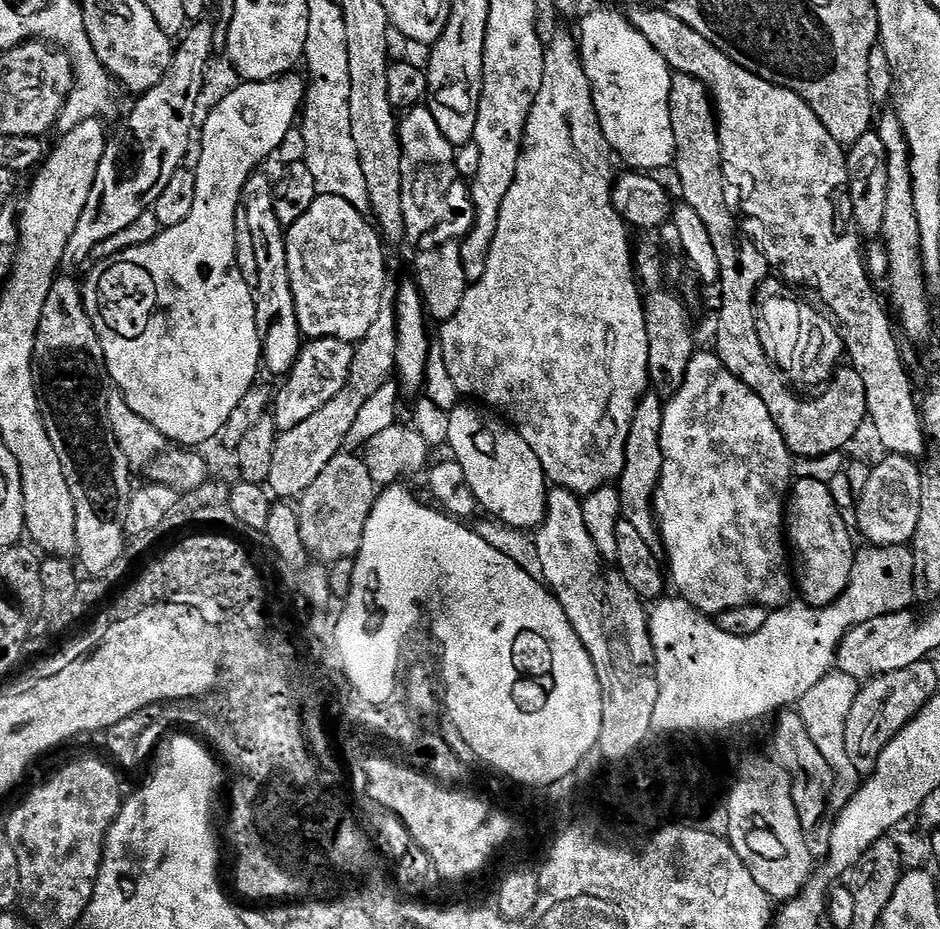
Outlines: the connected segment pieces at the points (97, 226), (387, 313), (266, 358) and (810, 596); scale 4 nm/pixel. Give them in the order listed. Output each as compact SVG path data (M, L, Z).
M210 18L195 21L184 33L177 48L173 51L170 70L163 76L157 86L152 87L148 92L141 93L128 118L128 132L118 140L113 139L103 152L102 160L98 166L97 177L90 190L89 201L78 218L77 229L62 254L60 272L63 275L73 275L85 261L91 259L94 246L98 242L104 242L111 235L126 230L127 226L139 217L148 212L154 205L163 190L166 190L167 183L174 176L180 167L185 163L185 156L190 148L190 142L194 140L195 126L194 108L198 101L198 95L204 86L205 72L210 60L213 58L216 42L216 28Z
M392 282L384 287L382 310L378 310L378 318L374 318L369 332L355 345L353 365L349 368L349 378L342 390L316 414L292 430L277 435L270 478L266 485L273 497L292 502L303 496L314 483L314 478L326 470L335 456L341 455L348 443L350 426L354 426L362 406L366 406L368 399L393 379L396 370L396 290L397 285Z
M258 170L242 190L241 205L246 210L250 234L254 238L254 255L258 262L258 282L252 297L260 335L262 364L274 375L284 378L299 358L302 337L298 326L298 310L294 310L294 290L290 286L290 266L286 262L286 228L278 222L274 211L274 180Z
M814 478L797 479L786 501L786 536L794 553L794 584L799 595L804 595L803 603L813 608L824 608L844 593L856 560L848 524L836 504L837 497L830 494L827 483Z

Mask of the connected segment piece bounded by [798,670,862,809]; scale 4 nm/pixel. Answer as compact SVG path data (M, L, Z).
M834 670L816 684L812 684L810 690L803 695L798 702L798 711L808 728L810 738L814 746L821 751L822 758L829 763L833 785L830 789L831 801L837 809L842 809L848 804L862 783L861 773L852 762L846 751L846 721L850 716L851 707L857 700L860 682L845 672Z

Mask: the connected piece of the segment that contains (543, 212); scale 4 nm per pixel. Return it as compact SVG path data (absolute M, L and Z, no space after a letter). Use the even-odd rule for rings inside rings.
M568 30L554 34L554 42L544 49L544 69L542 70L542 90L538 90L538 98L534 98L534 106L530 110L530 118L524 127L524 147L520 149L518 170L514 174L514 182L502 201L502 214L498 218L498 230L494 230L494 242L490 246L490 258L486 258L486 274L482 278L471 281L464 292L462 306L458 306L458 314L454 318L443 321L439 325L442 355L450 372L454 385L461 397L477 396L489 404L489 409L506 417L507 423L516 429L538 454L538 462L542 462L545 476L555 487L565 488L577 494L587 494L601 488L604 484L619 481L626 454L626 434L630 434L630 422L634 418L634 410L638 402L649 391L648 355L650 341L646 339L646 318L644 317L644 296L634 267L634 248L628 245L629 225L614 210L612 201L612 182L614 171L608 161L610 149L602 134L602 126L598 122L598 114L594 110L594 98L590 78L586 78L584 64L580 61L580 46L575 35Z

